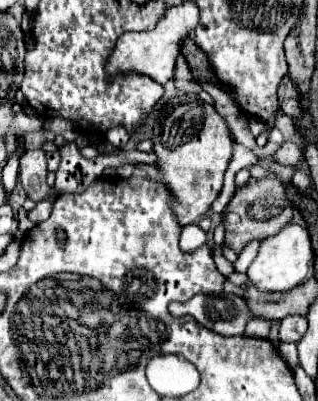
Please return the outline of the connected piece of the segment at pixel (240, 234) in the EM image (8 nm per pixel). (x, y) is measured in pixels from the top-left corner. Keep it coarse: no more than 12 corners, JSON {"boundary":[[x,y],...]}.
{"boundary":[[279,178],[249,180],[223,212],[235,254],[291,222]]}

